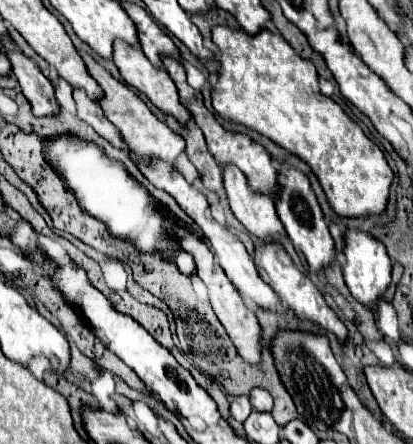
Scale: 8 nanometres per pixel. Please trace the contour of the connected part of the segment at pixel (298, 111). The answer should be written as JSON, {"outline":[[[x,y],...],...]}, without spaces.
{"outline":[[[214,26],[212,42],[220,50],[212,106],[224,120],[248,126],[308,162],[338,216],[358,218],[386,210],[394,174],[382,150],[332,98],[320,92],[310,60],[300,58],[282,36],[266,28],[250,36],[230,26]]]}

